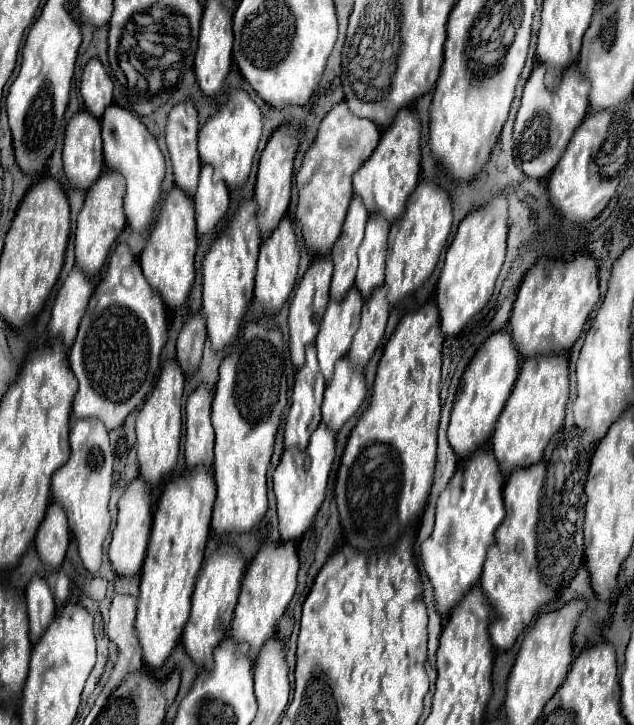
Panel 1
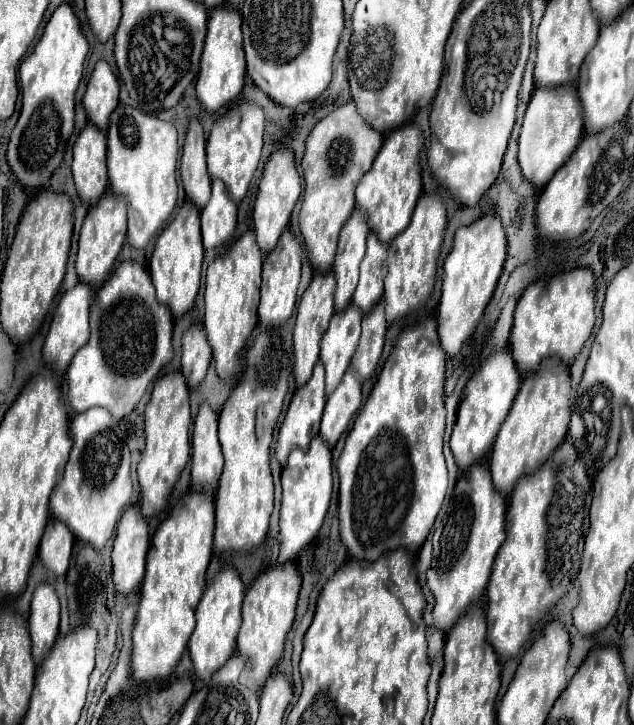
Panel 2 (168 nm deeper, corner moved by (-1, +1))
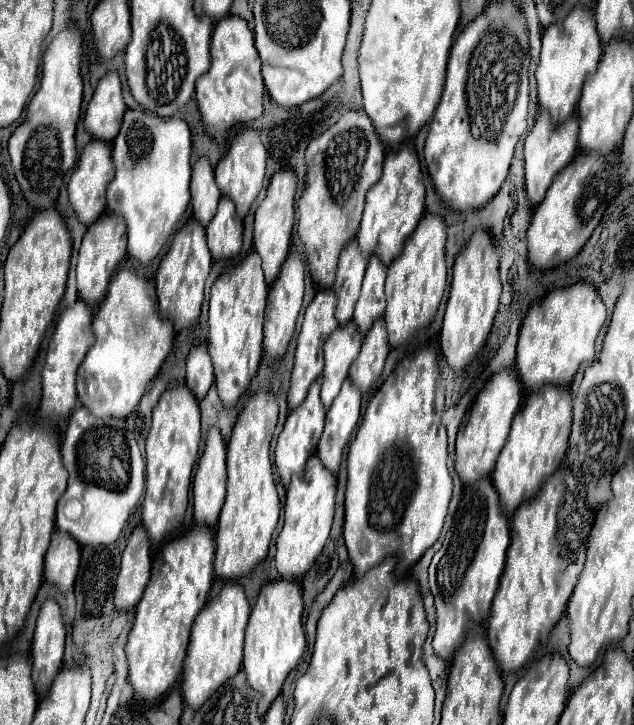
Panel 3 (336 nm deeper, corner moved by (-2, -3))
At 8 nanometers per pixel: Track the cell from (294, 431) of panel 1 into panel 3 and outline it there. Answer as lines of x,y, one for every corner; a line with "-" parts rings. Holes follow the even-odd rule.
318,376
314,380
314,384
310,386
306,400
296,410
292,410
288,414
286,424
284,424
284,430
278,436
276,450
274,450
274,460
276,460
276,468
278,468
278,474
280,474
280,480
282,480
284,486
288,486
288,482
290,482
290,478
294,474
296,476
302,476
302,468
304,468
306,460
316,452
318,440
322,436
326,410
324,410
324,404
320,402
320,386
322,386
322,376

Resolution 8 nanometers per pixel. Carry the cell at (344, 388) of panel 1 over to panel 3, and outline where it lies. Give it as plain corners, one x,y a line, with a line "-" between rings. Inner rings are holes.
348,378
326,414
326,428
318,444
318,458
332,474
338,472
342,452
360,420
360,400
360,390

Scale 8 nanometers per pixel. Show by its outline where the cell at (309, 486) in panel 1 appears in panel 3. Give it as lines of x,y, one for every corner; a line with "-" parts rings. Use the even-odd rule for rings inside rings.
312,454
306,462
303,478
292,477
286,490
284,526
276,542
276,558
274,558
276,570
284,580
296,580
304,576
318,558
318,554
322,552
334,518
334,496
336,496
336,478
330,476
330,472
322,466
318,456

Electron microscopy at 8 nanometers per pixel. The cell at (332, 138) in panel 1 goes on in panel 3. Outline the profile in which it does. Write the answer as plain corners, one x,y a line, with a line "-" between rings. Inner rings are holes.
366,112
342,114
336,124
310,140
306,148
306,182
298,200
298,234
306,250
312,280
320,288
332,288
342,246
356,236
364,194
382,176
384,146

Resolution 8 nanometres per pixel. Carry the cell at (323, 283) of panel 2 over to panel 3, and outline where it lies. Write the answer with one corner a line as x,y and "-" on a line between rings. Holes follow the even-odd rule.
330,288
318,290
316,296
314,296
314,300
310,302
310,306
306,308
304,322
302,322
302,330
298,334
296,358
294,358
294,370
292,370
292,386
290,386
290,392
288,392
288,406
290,406
290,410
294,410
298,404
302,404
302,400
308,394
310,384
318,378
318,374
324,368
322,346
324,346
326,336
330,336
330,332
334,332
334,328
338,326
338,322
334,318
334,310
336,310
336,294

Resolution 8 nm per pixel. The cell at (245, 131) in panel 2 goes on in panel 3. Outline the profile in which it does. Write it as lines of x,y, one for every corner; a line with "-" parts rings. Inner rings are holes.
244,128
240,130
228,144
226,154
220,158
220,162
216,164
216,184
222,192
222,196
230,198
236,204
236,214
240,218
244,218
252,206
252,202
256,200
262,182
264,182
264,172
266,172
266,148
260,142
260,134
252,128

